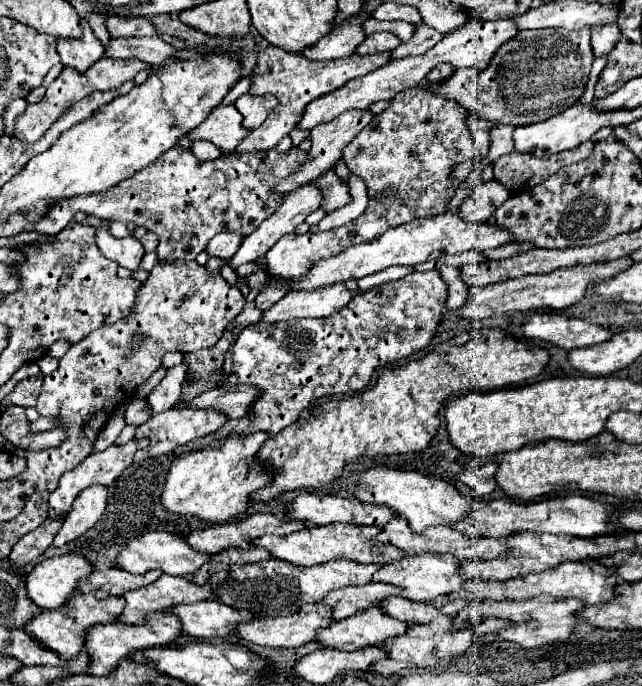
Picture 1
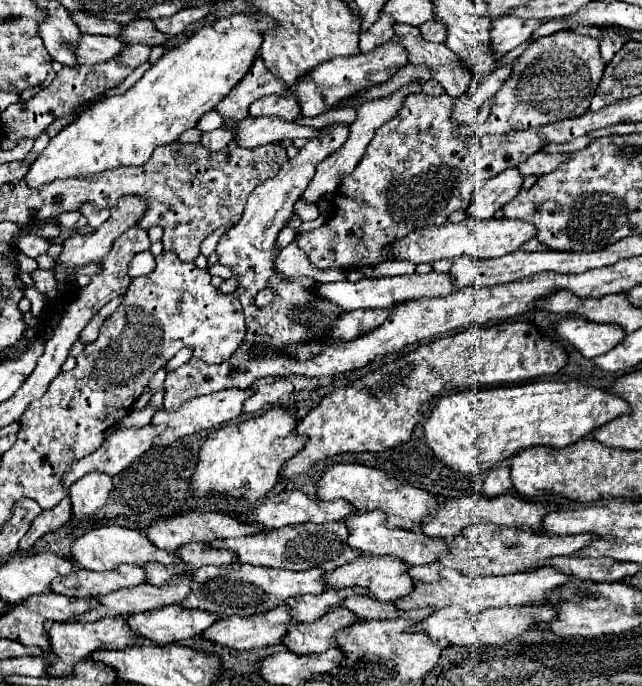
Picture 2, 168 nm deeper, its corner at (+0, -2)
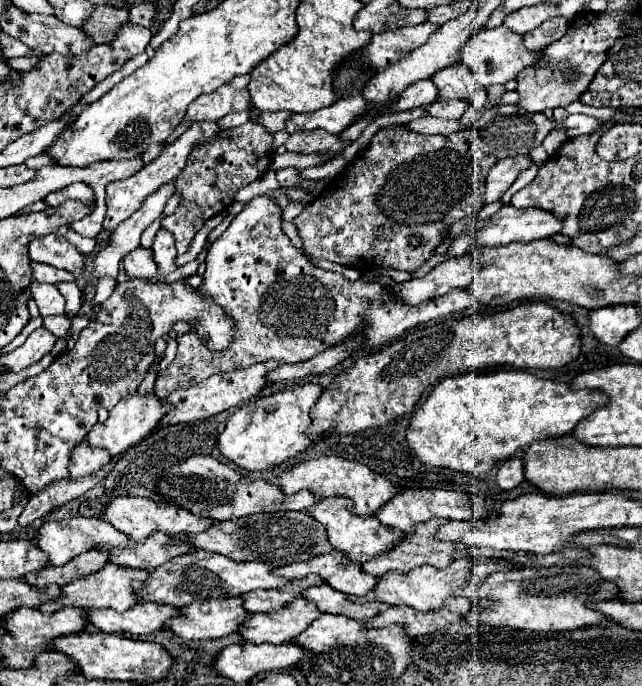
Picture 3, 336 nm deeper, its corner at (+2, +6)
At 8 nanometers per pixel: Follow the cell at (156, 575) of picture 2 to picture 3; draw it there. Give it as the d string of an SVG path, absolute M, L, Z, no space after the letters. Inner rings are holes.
M154 533L148 535L148 539L136 543L136 547L106 547L106 551L112 555L110 561L116 565L152 571L156 565L172 559L172 555L184 555L192 551L192 547L182 541L172 541L164 533Z

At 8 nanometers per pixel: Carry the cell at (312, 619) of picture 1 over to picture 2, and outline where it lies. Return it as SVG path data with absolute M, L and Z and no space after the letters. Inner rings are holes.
M284 605L268 611L268 613L258 613L252 617L224 617L220 621L216 621L212 627L208 627L204 631L204 637L210 641L216 641L220 645L232 647L232 649L262 649L262 647L270 647L270 645L280 645L282 643L282 635L286 635L286 631L292 627L294 619L290 619L290 611L286 611Z

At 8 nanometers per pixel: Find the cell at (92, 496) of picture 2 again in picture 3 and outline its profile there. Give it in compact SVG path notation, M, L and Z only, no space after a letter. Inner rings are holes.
M86 439L82 443L78 443L72 451L72 459L70 459L70 475L72 479L80 479L86 475L96 473L102 465L106 465L110 461L108 451L100 449L100 447L92 447L90 443L86 443Z

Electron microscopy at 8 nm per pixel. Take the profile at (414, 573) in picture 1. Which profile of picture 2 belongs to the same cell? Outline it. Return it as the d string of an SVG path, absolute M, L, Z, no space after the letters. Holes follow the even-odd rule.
M360 555L352 563L326 573L324 581L328 587L338 587L338 589L356 587L356 585L366 587L370 591L370 595L380 601L396 601L396 599L410 595L410 587L414 587L414 579L410 579L410 575L406 575L406 571L410 567L412 567L410 563L402 563L400 559L386 559L382 555Z

